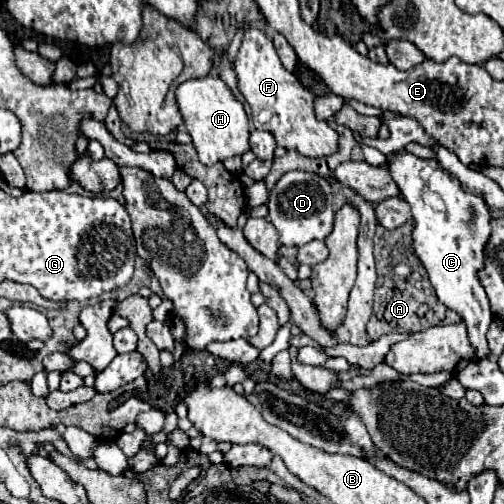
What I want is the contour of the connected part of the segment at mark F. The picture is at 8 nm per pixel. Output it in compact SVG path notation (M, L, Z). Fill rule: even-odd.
M250 27L244 33L238 57L234 61L234 71L238 75L238 87L252 109L254 127L270 131L280 147L296 149L302 157L328 157L338 151L338 133L328 127L326 121L318 121L314 115L314 95L300 85L300 81L284 69L272 41L264 31ZM260 113L268 113L268 121L260 121Z

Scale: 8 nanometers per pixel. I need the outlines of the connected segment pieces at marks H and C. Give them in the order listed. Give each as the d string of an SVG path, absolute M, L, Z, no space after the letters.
M208 75L202 79L184 81L176 89L176 99L180 113L184 117L184 125L192 135L192 143L204 165L214 165L228 157L244 155L246 151L250 151L250 143L248 143L250 125L244 105L236 101L236 97L222 79L214 79Z
M398 151L390 157L386 167L412 207L414 249L428 271L440 303L456 311L466 323L470 345L476 349L476 359L490 357L486 331L492 323L492 313L488 297L476 277L484 267L484 245L490 237L490 209L482 197L466 193L460 181L444 171L434 159L420 159L408 151Z

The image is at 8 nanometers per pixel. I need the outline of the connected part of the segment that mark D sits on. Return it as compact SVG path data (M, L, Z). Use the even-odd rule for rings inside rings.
M308 171L284 173L268 197L268 219L280 233L280 243L286 247L300 247L312 239L326 239L332 231L334 209L332 209L330 183Z

